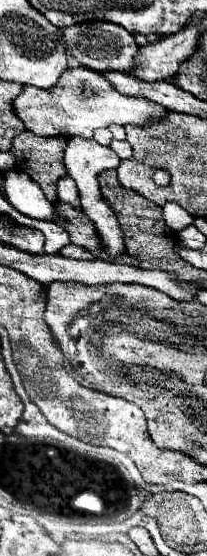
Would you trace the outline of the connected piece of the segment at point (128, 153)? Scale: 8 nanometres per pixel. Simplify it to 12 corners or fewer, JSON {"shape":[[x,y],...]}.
{"shape":[[113,140],[113,148],[119,158],[131,158],[133,148],[127,140]]}

